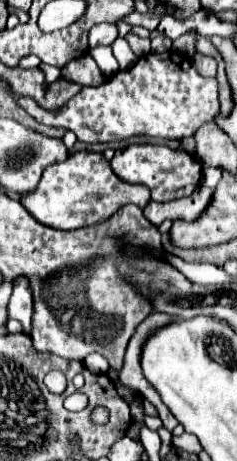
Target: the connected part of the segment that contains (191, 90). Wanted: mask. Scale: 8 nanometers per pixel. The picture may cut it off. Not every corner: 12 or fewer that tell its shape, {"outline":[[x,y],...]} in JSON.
{"outline":[[149,53],[59,111],[17,103],[83,143],[191,137],[217,81]]}

